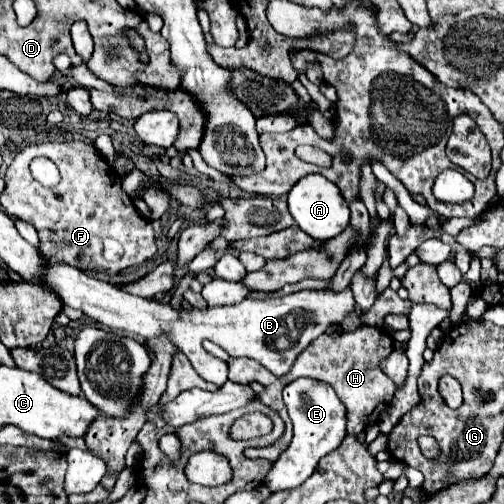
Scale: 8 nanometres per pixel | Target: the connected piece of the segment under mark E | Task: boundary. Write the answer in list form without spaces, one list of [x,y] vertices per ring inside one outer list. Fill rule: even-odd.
[[[303,378],[303,384],[287,384],[283,390],[283,400],[289,412],[289,418],[293,422],[293,440],[289,444],[289,448],[277,458],[277,462],[273,464],[273,468],[269,470],[269,474],[265,476],[265,486],[271,492],[279,492],[279,490],[291,490],[301,486],[315,470],[317,462],[329,454],[331,450],[335,450],[343,438],[345,438],[345,406],[341,404],[341,400],[337,398],[337,394],[333,392],[331,386],[323,384],[323,382],[315,382],[309,378]]]

